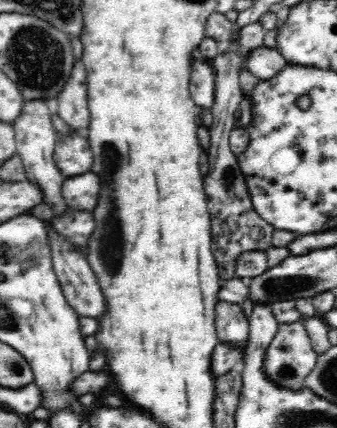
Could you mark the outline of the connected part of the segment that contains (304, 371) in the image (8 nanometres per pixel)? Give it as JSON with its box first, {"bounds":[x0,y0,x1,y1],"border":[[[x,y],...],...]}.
{"bounds":[262,321,317,392],"border":[[[299,321],[279,323],[275,336],[268,342],[262,358],[262,371],[265,378],[283,390],[297,392],[306,387],[306,378],[317,364],[317,351],[311,344],[307,329]]]}

